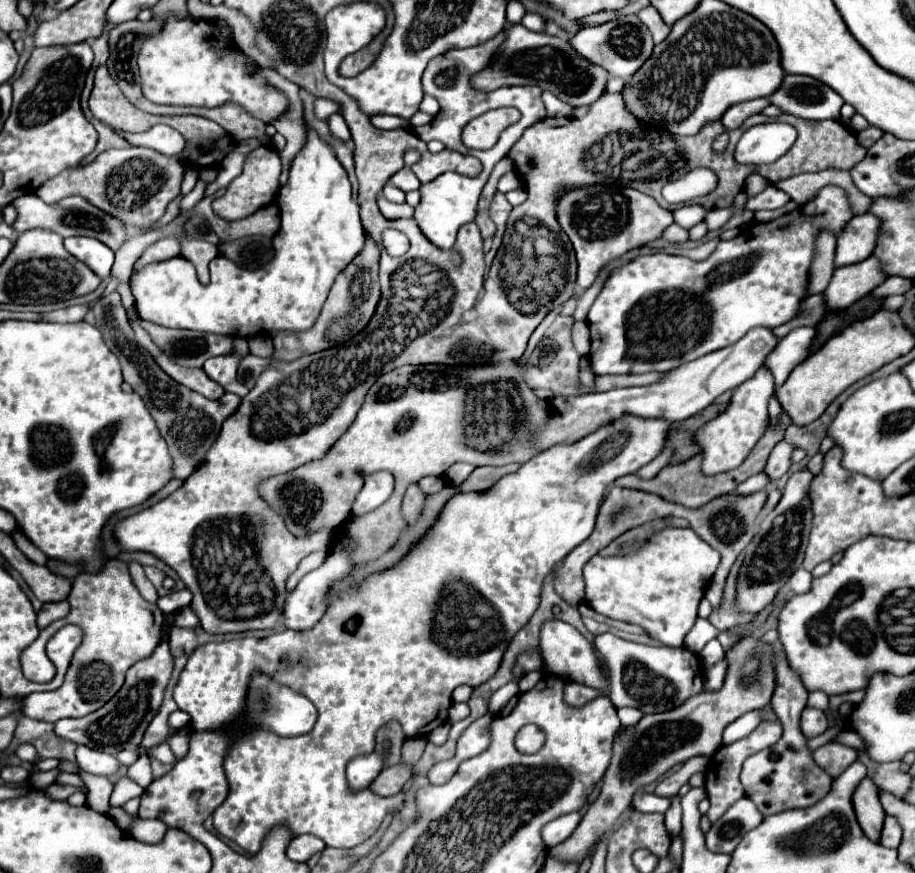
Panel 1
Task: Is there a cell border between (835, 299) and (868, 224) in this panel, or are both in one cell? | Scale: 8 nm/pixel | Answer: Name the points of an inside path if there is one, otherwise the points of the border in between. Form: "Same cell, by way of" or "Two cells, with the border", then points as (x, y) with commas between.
Two cells, with the border (838, 267), (849, 266), (849, 264), (863, 262), (863, 260), (866, 260), (867, 258), (869, 258), (869, 256), (872, 255)

